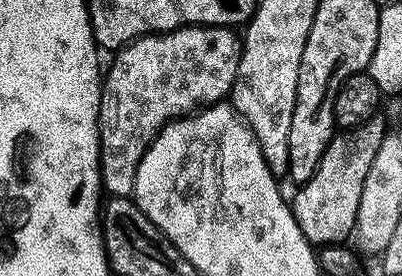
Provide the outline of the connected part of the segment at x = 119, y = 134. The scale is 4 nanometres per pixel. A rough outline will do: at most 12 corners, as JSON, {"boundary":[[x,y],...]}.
{"boundary":[[139,37],[105,74],[107,194],[133,198],[163,127],[229,98],[243,38]]}

